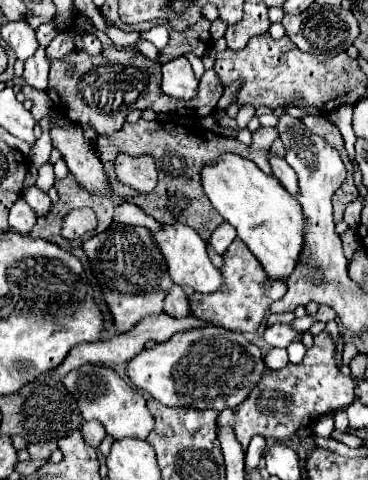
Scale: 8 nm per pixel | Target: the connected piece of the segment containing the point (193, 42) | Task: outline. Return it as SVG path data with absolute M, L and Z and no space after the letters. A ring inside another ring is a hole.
M202 19L200 23L192 25L192 31L182 31L180 35L170 35L170 43L166 49L160 51L160 61L166 63L170 59L176 59L184 53L194 53L202 57L210 43L210 21Z

